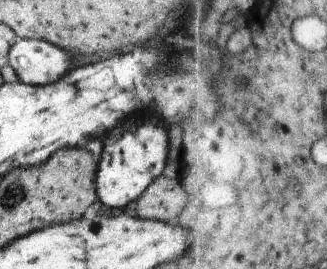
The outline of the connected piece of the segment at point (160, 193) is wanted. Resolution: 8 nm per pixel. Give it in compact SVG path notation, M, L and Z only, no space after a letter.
M160 174L136 199L136 212L143 219L180 221L185 215L186 202L180 178L166 178Z

